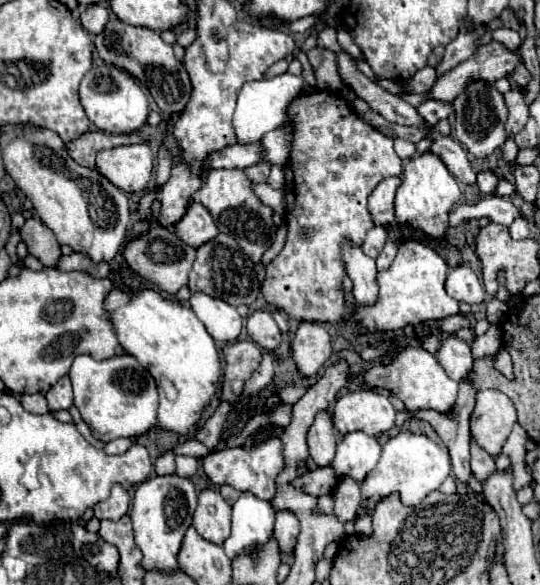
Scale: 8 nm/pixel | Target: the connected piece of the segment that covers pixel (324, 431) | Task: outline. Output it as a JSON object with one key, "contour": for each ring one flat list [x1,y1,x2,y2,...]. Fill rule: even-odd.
{"contour":[[327,411,317,413,317,417,309,429,309,435,307,435,307,443,309,443,311,459,317,467,333,463,337,439,335,439,335,427,333,427]]}

